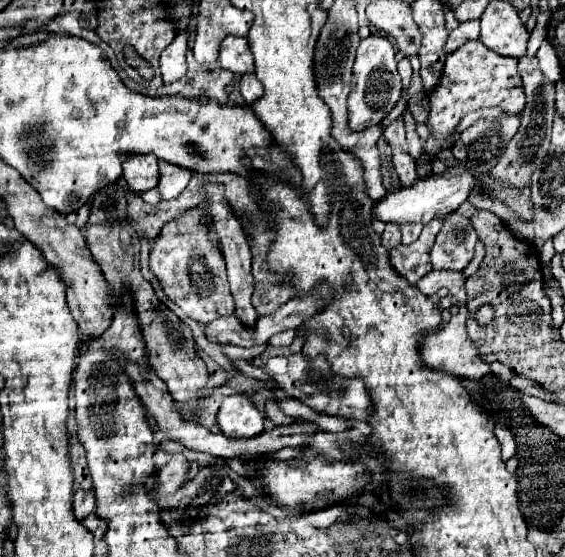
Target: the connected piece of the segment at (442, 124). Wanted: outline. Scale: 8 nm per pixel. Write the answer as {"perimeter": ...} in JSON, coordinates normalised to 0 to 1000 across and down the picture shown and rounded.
{"perimeter":[[[837,70],[791,99],[777,153],[770,153],[770,160],[759,167],[756,228],[763,242],[752,271],[759,278],[773,278],[781,268],[802,264],[812,246],[809,228],[816,214],[830,199],[851,192],[887,192],[894,203],[915,206],[929,192],[929,163],[922,153],[922,135],[915,131],[915,106],[887,102],[865,92],[848,70]]]}

